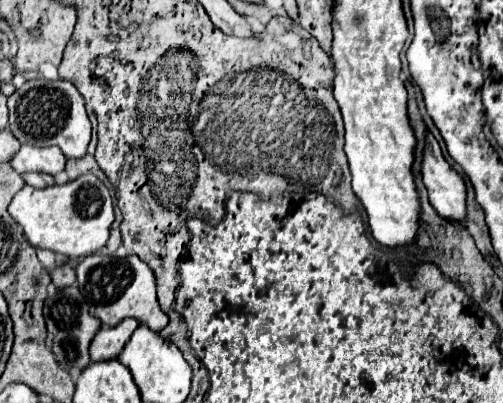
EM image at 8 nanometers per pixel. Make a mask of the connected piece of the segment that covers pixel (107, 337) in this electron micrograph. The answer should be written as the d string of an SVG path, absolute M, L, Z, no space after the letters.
M126 318L126 320L122 320L120 324L116 324L112 328L102 328L94 336L94 340L90 344L90 358L92 358L92 362L104 362L104 360L116 358L122 352L126 340L134 334L134 330L138 326L140 326L138 320Z

